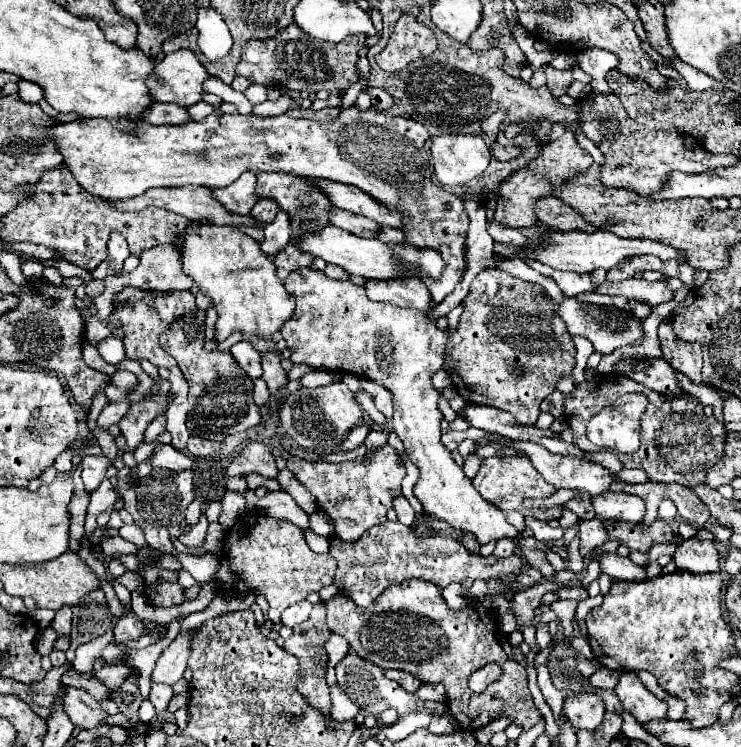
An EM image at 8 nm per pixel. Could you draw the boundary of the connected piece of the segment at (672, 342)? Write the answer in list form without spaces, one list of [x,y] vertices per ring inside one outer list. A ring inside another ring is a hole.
[[[671,321],[659,323],[659,341],[665,359],[681,373],[685,373],[691,381],[701,381],[701,345],[699,343],[687,343],[679,341],[673,333]]]

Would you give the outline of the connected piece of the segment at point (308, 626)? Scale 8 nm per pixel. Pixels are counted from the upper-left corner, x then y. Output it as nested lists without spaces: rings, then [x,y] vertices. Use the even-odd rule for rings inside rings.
[[[319,601],[317,605],[313,605],[313,611],[309,615],[307,621],[303,621],[301,625],[293,627],[293,635],[285,641],[283,649],[291,655],[295,655],[299,659],[299,673],[301,673],[301,679],[297,681],[297,691],[305,697],[305,701],[321,711],[325,717],[327,717],[327,729],[333,731],[333,721],[331,721],[331,697],[329,697],[329,687],[325,683],[325,671],[327,671],[327,651],[325,651],[325,643],[329,641],[331,637],[331,631],[327,627],[327,621],[325,621],[325,605],[323,601]]]

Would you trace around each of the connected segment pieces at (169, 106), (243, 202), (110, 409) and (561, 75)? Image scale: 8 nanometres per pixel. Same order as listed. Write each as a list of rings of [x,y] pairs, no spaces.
[[[153,103],[151,109],[143,115],[143,119],[151,125],[183,125],[185,121],[189,123],[189,113],[185,107],[173,105],[173,103]]]
[[[245,171],[237,181],[223,189],[215,189],[215,197],[225,205],[227,211],[237,213],[237,215],[247,215],[251,207],[257,203],[257,193],[255,193],[255,173]]]
[[[127,399],[121,401],[121,403],[111,403],[111,405],[107,405],[107,407],[103,409],[103,413],[99,415],[97,425],[101,425],[101,427],[107,429],[109,425],[119,423],[119,421],[125,417],[127,411],[129,411],[129,403],[127,403]]]
[[[545,65],[543,71],[545,71],[545,77],[547,77],[547,87],[553,95],[563,95],[565,87],[573,81],[571,71],[557,71],[551,65]]]

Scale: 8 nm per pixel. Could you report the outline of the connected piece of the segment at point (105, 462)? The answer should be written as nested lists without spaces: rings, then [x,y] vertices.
[[[83,457],[81,463],[83,463],[81,477],[85,483],[85,491],[93,493],[105,479],[105,471],[111,465],[111,461],[107,457]]]

